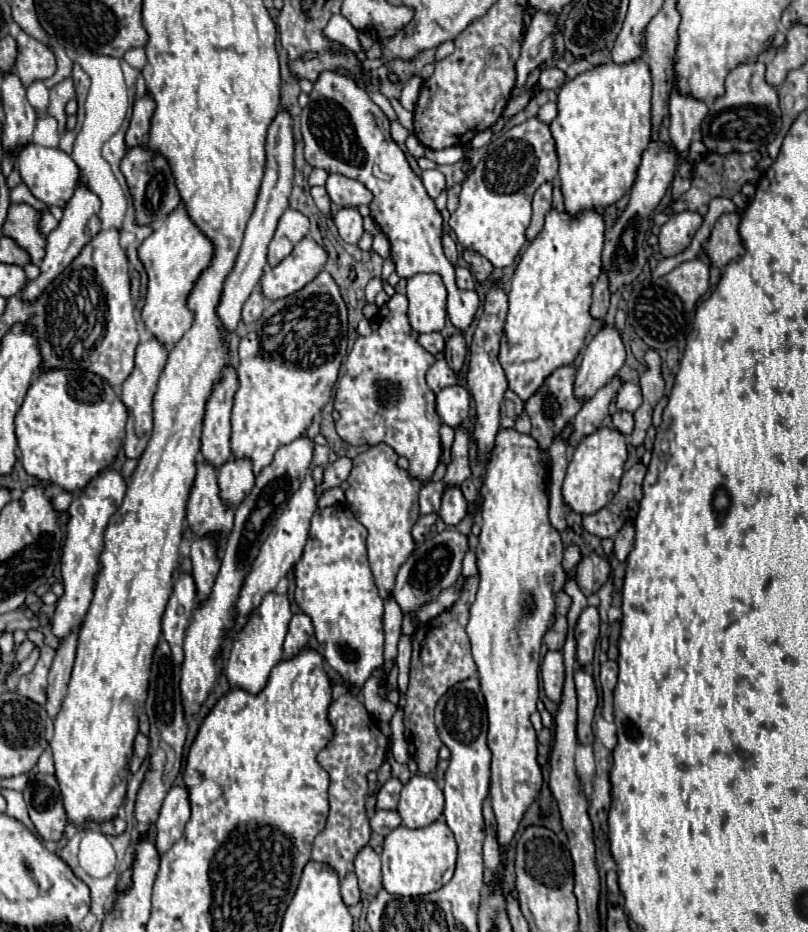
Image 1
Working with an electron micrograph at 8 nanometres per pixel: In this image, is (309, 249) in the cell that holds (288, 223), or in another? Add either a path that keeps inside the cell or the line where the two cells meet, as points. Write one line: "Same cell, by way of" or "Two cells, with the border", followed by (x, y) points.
Two cells, with the border (268, 267), (279, 264), (281, 260), (284, 260), (291, 254), (293, 248), (303, 238), (308, 237)

